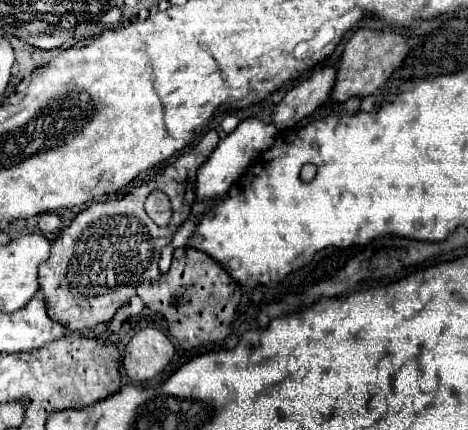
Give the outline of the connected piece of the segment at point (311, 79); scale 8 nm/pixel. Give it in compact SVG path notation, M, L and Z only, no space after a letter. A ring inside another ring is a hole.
M321 66L313 74L309 74L305 80L295 84L279 102L279 106L273 112L273 124L279 130L293 128L301 118L309 116L317 106L321 106L337 78L337 68L335 66Z

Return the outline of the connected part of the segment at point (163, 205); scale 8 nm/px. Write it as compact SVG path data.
M153 190L145 202L145 210L149 214L149 218L155 224L169 224L173 210L171 210L171 200L167 198L167 194L163 194L161 190Z

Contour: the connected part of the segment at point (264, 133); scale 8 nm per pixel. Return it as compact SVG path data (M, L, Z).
M245 118L231 134L227 134L223 140L219 140L217 148L211 152L211 156L197 170L195 198L199 202L203 202L203 200L213 200L213 198L219 198L219 196L227 194L227 190L231 188L231 184L237 182L247 172L247 168L253 164L253 160L261 152L265 152L267 148L271 148L271 144L275 142L277 132L279 130L275 126L265 124L259 118Z

